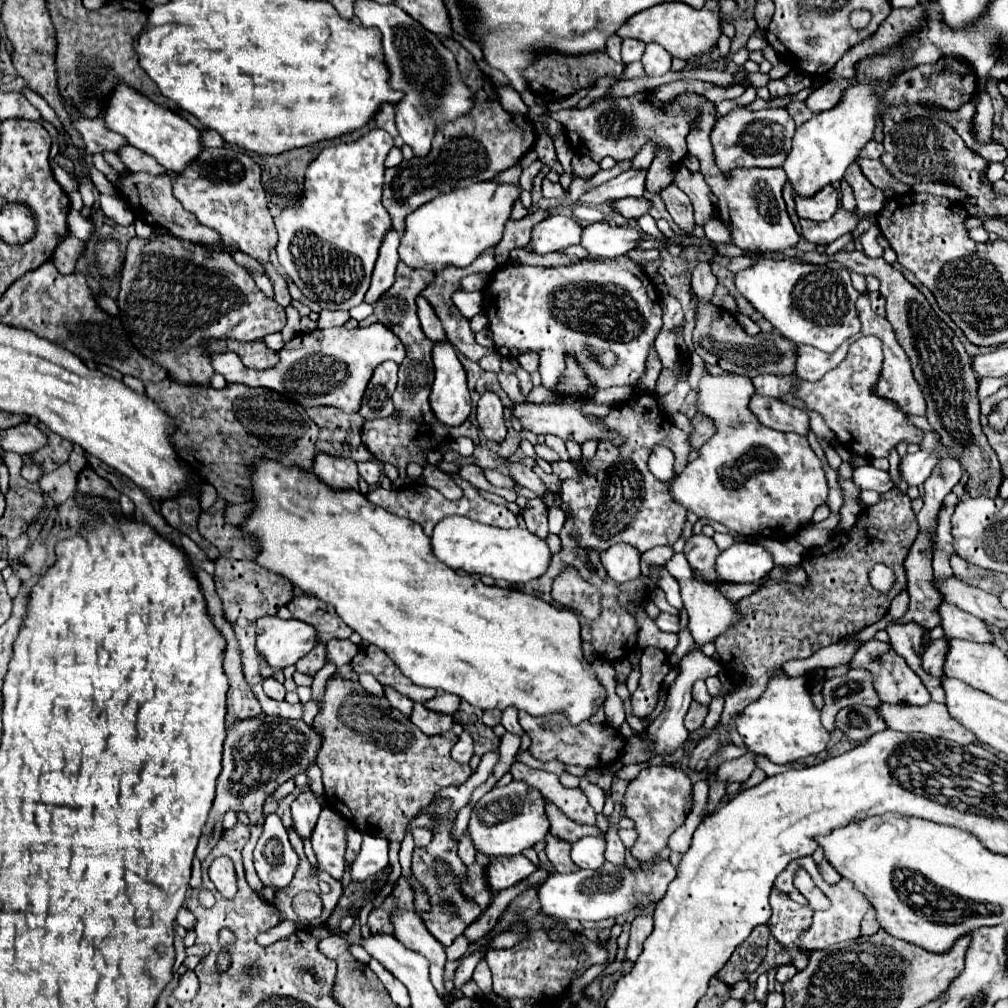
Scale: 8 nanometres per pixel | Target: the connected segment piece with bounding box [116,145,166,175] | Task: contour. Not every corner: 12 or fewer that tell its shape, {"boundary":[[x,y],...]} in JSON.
{"boundary":[[132,147],[118,151],[130,171],[148,171],[152,175],[166,173],[154,157]]}

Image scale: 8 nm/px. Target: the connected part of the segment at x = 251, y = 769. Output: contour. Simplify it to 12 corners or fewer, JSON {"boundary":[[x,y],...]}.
{"boundary":[[302,719],[230,725],[216,799],[196,857],[222,837],[228,809],[250,815],[246,881],[262,805],[316,761],[320,735]]}

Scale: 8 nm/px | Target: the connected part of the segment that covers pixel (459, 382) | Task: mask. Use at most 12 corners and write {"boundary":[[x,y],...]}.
{"boundary":[[448,339],[434,343],[430,407],[460,425],[472,405],[466,371]]}

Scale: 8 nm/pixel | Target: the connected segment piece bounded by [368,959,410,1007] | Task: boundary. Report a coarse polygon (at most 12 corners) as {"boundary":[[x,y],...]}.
{"boundary":[[371,959],[368,967],[382,979],[392,1001],[410,1007],[410,995],[386,967]]}

